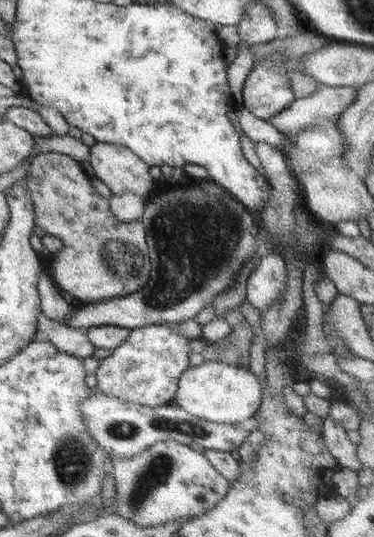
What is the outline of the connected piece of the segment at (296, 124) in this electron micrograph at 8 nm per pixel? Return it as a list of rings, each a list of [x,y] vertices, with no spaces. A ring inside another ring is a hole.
[[[320,86],[310,97],[295,99],[270,123],[284,134],[292,134],[316,120],[336,121],[340,114],[355,103],[355,87]]]

